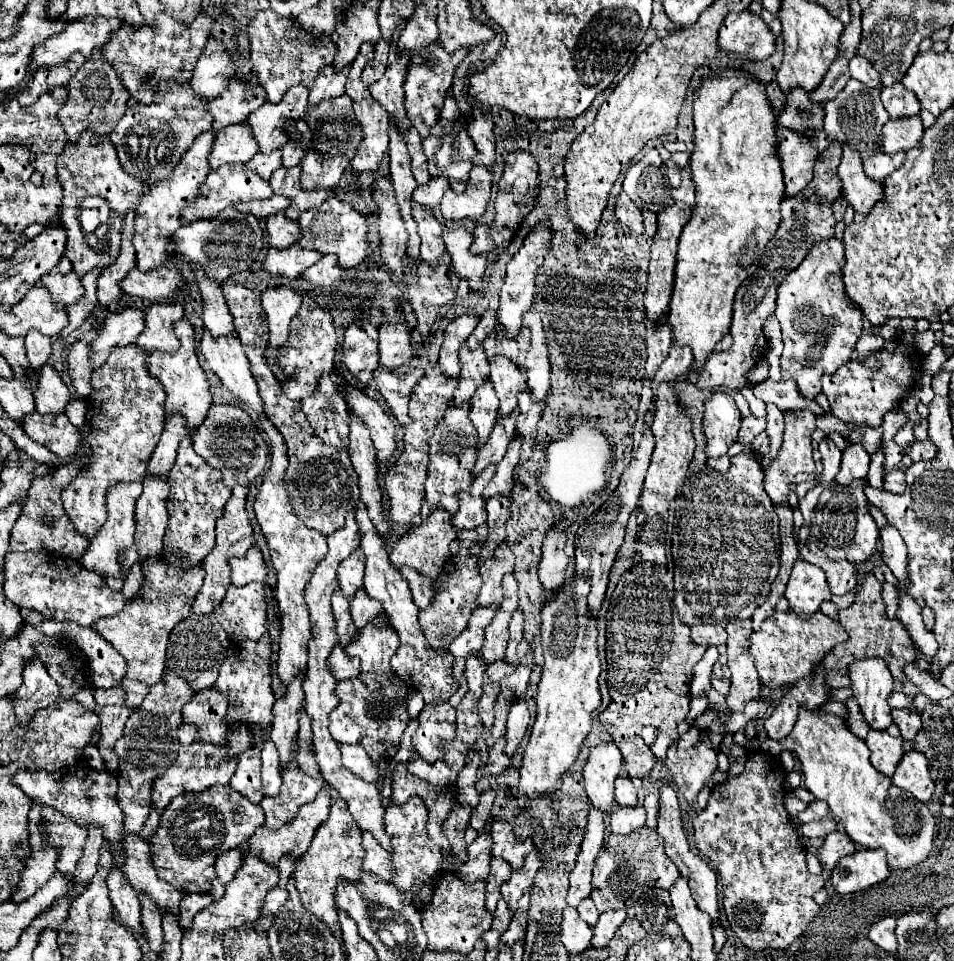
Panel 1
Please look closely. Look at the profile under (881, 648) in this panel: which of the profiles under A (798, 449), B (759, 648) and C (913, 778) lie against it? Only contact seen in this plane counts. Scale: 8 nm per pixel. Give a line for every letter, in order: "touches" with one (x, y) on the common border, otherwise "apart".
A: apart
B: touches (840, 643)
C: apart

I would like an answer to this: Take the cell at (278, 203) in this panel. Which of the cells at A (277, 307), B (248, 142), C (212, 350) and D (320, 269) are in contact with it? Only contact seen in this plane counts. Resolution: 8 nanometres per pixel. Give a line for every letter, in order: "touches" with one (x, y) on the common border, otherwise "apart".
A: apart
B: apart
C: apart
D: apart

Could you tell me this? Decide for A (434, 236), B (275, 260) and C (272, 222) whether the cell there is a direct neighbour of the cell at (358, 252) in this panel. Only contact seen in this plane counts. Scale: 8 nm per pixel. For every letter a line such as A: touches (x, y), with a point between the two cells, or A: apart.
A: apart
B: touches (309, 248)
C: touches (299, 231)

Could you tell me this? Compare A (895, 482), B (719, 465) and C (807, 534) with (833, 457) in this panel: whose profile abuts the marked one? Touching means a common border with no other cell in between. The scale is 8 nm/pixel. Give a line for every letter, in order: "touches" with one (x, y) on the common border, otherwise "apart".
A: apart
B: apart
C: touches (826, 483)

